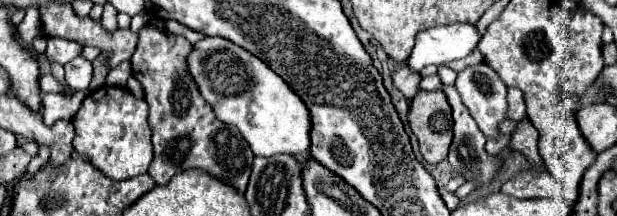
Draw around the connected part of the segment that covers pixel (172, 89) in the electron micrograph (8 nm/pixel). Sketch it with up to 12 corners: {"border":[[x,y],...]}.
{"border":[[148,24],[130,62],[168,184],[200,168],[244,194],[254,154],[186,72],[192,44]]}

